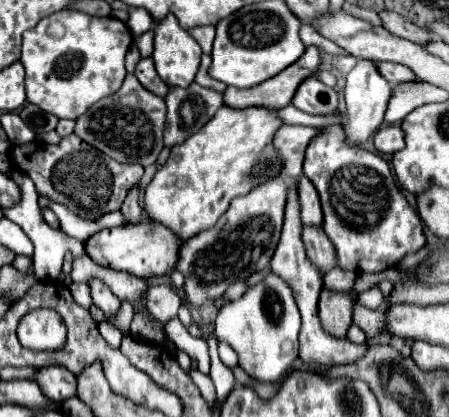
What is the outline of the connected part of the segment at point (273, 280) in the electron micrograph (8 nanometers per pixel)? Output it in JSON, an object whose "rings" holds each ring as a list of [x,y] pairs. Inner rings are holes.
{"rings":[[[266,272],[266,276],[258,284],[250,286],[242,298],[224,304],[218,310],[214,322],[216,340],[228,342],[232,350],[238,354],[240,368],[258,382],[276,382],[292,366],[292,362],[298,358],[298,330],[300,312],[296,308],[292,290],[274,272]],[[266,294],[274,294],[280,300],[280,318],[272,318],[272,314],[266,310]]]}

